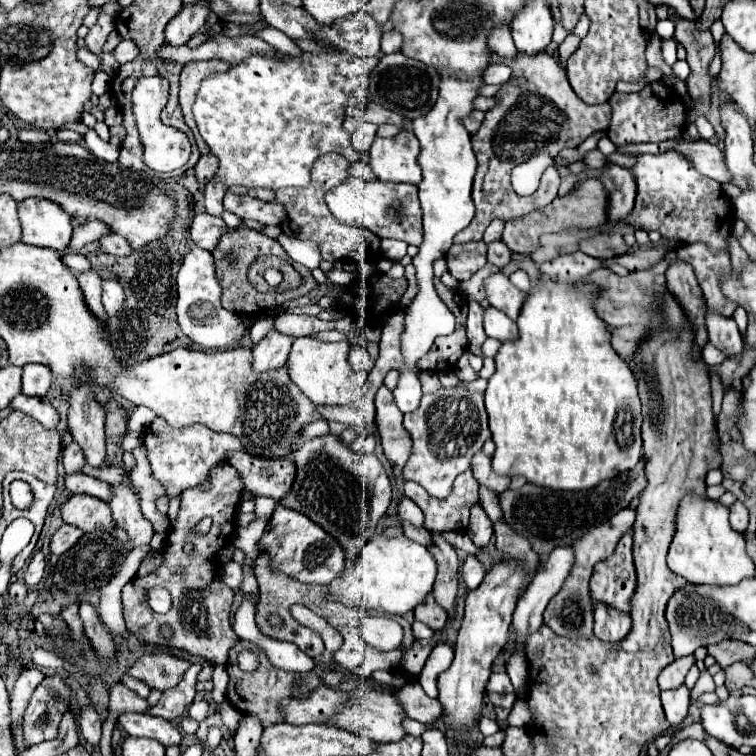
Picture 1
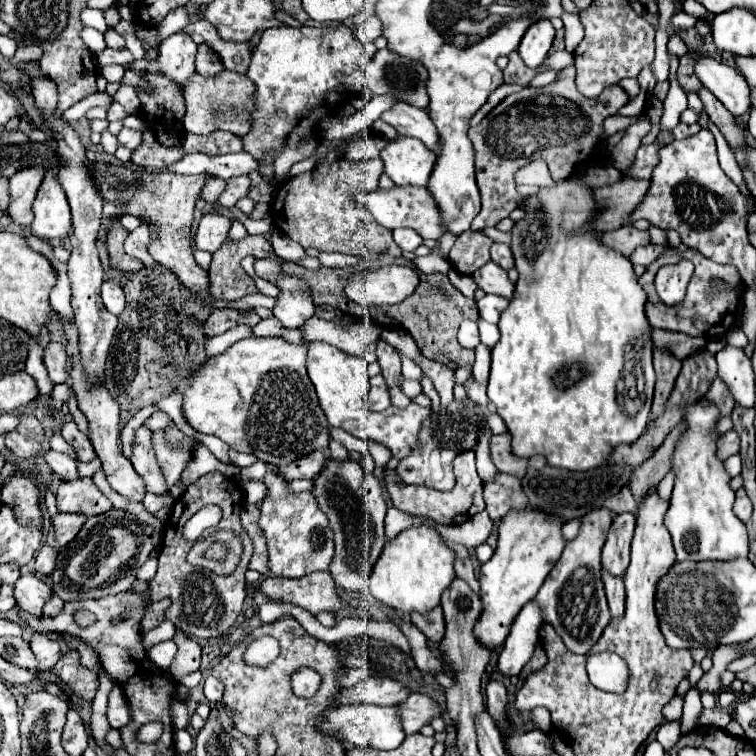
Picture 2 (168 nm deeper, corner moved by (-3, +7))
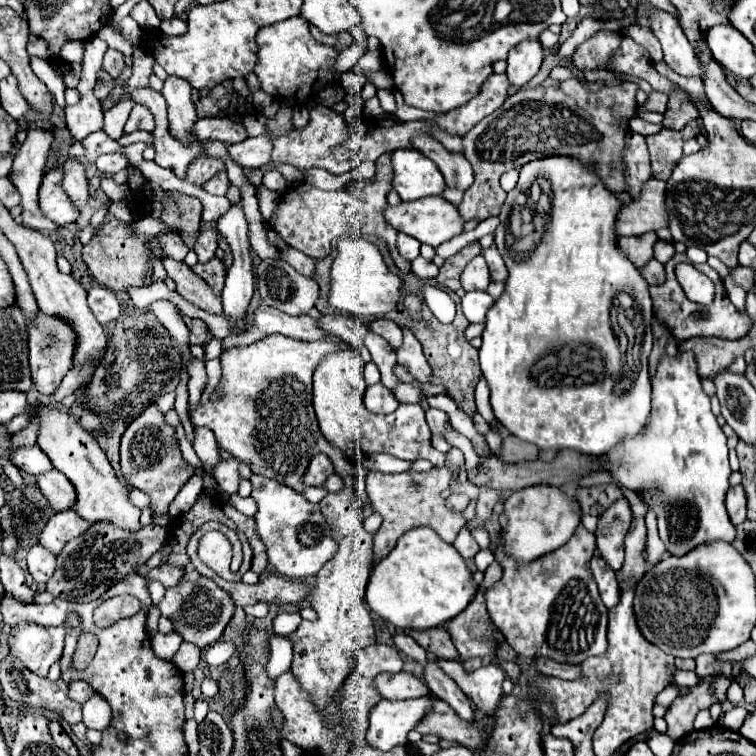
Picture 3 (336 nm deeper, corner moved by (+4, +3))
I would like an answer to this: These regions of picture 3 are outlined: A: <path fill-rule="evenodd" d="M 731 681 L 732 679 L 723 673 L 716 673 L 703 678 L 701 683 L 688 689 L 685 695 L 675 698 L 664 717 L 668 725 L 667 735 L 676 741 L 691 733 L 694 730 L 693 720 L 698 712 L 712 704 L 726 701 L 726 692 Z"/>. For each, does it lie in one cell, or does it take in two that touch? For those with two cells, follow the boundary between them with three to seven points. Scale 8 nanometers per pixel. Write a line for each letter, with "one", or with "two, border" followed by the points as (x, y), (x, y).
A: two, border (715, 674), (713, 679), (713, 696), (716, 702)

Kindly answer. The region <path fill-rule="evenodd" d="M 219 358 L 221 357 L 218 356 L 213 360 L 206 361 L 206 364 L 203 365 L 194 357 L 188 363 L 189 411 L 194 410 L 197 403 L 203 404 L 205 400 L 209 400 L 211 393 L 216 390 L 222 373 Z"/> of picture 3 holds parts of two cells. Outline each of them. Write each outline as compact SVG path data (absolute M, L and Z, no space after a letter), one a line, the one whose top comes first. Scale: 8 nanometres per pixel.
M218 356L217 358L214 358L213 360L206 361L205 367L207 372L207 377L209 378L209 382L207 383L207 387L205 387L205 390L203 391L203 396L201 396L201 404L205 402L205 400L209 400L210 395L212 392L216 390L217 384L219 383L219 378L221 376L221 358Z
M195 357L191 359L190 363L188 363L189 411L194 410L195 405L200 402L199 400L201 400L201 396L203 396L205 387L207 387L209 378L207 377L207 372L205 371L205 365L203 365L199 360L196 360Z

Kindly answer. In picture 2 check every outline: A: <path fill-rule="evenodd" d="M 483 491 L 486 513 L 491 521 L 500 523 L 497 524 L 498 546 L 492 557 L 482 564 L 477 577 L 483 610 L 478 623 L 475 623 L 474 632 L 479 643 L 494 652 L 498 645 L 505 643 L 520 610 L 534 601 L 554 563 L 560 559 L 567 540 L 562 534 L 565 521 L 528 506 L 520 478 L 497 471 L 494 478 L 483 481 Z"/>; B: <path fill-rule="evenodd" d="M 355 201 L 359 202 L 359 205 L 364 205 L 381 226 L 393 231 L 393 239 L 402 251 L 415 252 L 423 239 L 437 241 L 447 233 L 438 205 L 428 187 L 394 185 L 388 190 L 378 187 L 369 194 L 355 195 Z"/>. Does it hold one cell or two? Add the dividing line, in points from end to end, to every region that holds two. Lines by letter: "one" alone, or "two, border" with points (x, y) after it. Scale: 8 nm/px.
A: two, border (527, 506), (519, 509), (515, 508), (499, 521)
B: two, border (393, 231), (397, 227), (409, 227), (414, 229), (422, 239)

